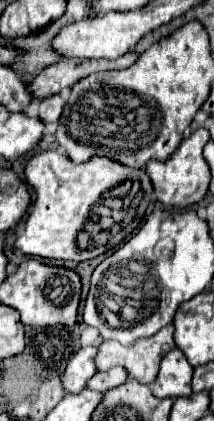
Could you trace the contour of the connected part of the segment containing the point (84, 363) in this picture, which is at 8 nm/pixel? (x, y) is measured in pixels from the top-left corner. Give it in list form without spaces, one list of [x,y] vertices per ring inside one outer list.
[[[82,347],[66,365],[62,373],[62,389],[66,393],[80,393],[86,387],[86,381],[96,373],[94,357],[98,349],[96,347]]]

